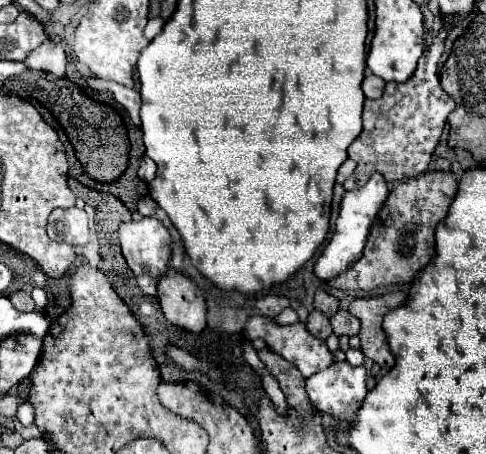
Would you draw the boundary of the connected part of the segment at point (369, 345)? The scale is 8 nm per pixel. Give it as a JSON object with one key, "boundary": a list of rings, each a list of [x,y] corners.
{"boundary":[[[390,292],[376,298],[356,298],[348,308],[348,312],[356,316],[362,324],[358,336],[360,336],[360,348],[364,356],[380,364],[380,368],[384,370],[394,366],[394,356],[388,348],[388,342],[382,330],[382,320],[386,312],[398,308],[404,302],[406,302],[404,292]]]}

